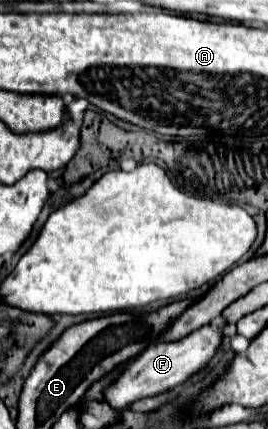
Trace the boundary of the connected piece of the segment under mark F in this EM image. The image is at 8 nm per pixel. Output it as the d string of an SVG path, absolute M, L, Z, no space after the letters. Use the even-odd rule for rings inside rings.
M219 315L219 321L211 321L199 329L195 329L193 333L185 335L179 341L171 341L171 343L151 343L141 355L135 357L135 361L131 361L125 371L121 373L121 377L105 391L105 401L121 411L127 405L143 399L143 397L153 397L159 393L165 393L181 383L185 383L189 377L193 377L195 373L203 371L211 359L219 353L223 337L225 337L225 329L229 327L227 319L223 315Z

